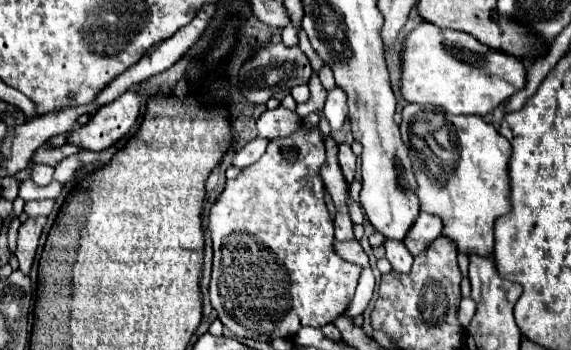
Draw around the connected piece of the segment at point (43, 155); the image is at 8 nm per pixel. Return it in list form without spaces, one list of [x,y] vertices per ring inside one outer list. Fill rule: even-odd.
[[[66,143],[62,147],[42,147],[38,149],[38,153],[34,153],[32,161],[34,163],[46,163],[46,165],[58,165],[64,157],[70,157],[74,153],[80,153],[82,149],[78,145]]]

